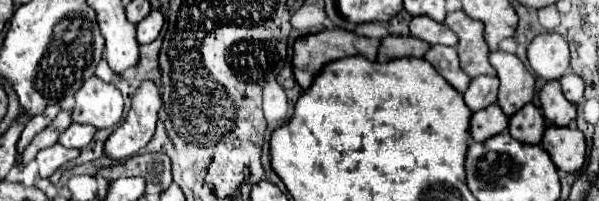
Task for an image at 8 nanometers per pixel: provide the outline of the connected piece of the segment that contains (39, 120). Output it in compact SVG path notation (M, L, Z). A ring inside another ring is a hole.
M52 104L52 106L48 106L42 114L30 118L30 122L24 126L22 136L20 136L20 140L18 140L18 154L24 152L24 148L32 142L32 138L34 138L38 132L42 132L42 130L54 120L54 116L56 116L58 112L60 112L60 106L58 106L58 104Z

